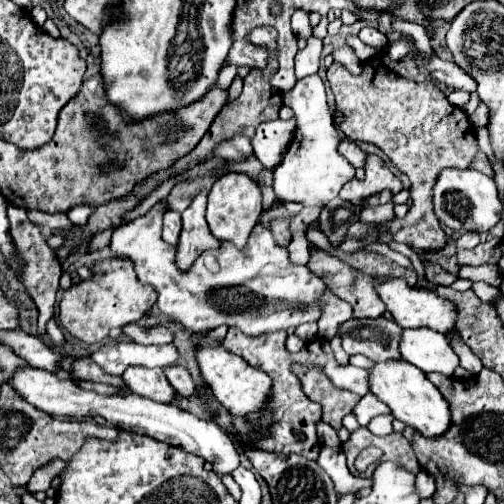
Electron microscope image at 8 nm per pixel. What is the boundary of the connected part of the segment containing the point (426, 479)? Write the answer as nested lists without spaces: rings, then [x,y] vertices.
[[[420,470],[416,474],[416,484],[414,486],[416,486],[416,492],[418,492],[420,498],[430,498],[434,494],[434,490],[436,490],[434,478],[428,472],[424,472],[424,470]]]

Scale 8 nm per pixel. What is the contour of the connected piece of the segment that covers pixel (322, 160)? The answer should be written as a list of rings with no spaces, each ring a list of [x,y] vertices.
[[[312,74],[298,80],[296,86],[284,94],[284,104],[294,110],[298,128],[288,152],[284,154],[282,162],[274,168],[272,188],[276,196],[284,202],[302,202],[304,206],[328,204],[332,198],[338,196],[340,188],[350,178],[354,178],[354,166],[350,166],[348,160],[336,152],[340,136],[338,128],[334,126],[332,112],[326,106],[322,78],[318,74]]]

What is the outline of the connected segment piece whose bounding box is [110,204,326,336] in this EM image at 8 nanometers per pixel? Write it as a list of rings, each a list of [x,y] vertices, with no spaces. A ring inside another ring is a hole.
[[[156,204],[148,214],[130,220],[126,224],[120,224],[112,232],[110,240],[110,252],[128,258],[134,264],[134,270],[142,284],[150,284],[158,292],[158,308],[162,314],[166,314],[170,320],[182,324],[188,332],[206,332],[218,326],[234,326],[248,336],[260,336],[260,334],[270,334],[270,332],[280,332],[288,328],[296,328],[304,322],[316,322],[318,316],[322,316],[322,304],[320,298],[326,292],[326,284],[320,276],[310,272],[306,266],[296,266],[288,258],[288,248],[278,246],[272,232],[262,228],[260,224],[252,230],[250,240],[246,248],[238,250],[230,242],[222,242],[220,248],[216,250],[206,250],[198,260],[190,266],[190,270],[180,270],[176,266],[177,248],[174,244],[166,244],[160,238],[162,232],[162,214],[164,206]]]

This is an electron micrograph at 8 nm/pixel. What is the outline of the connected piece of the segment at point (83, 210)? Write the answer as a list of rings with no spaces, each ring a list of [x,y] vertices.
[[[80,204],[80,206],[74,206],[74,208],[68,210],[68,216],[70,216],[70,220],[72,220],[76,226],[86,224],[86,220],[88,220],[90,214],[92,214],[92,208],[86,206],[86,204]]]

